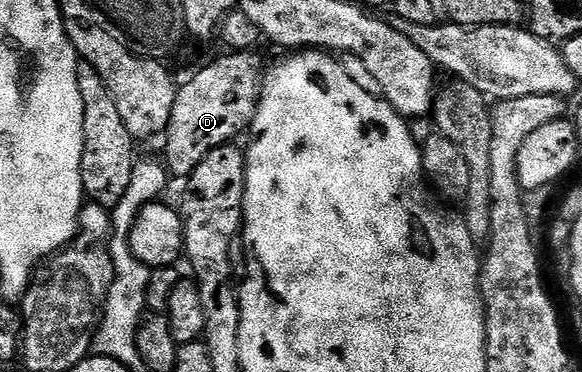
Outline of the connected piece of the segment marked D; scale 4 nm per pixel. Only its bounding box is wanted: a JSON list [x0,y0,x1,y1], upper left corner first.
[162,51,266,178]

